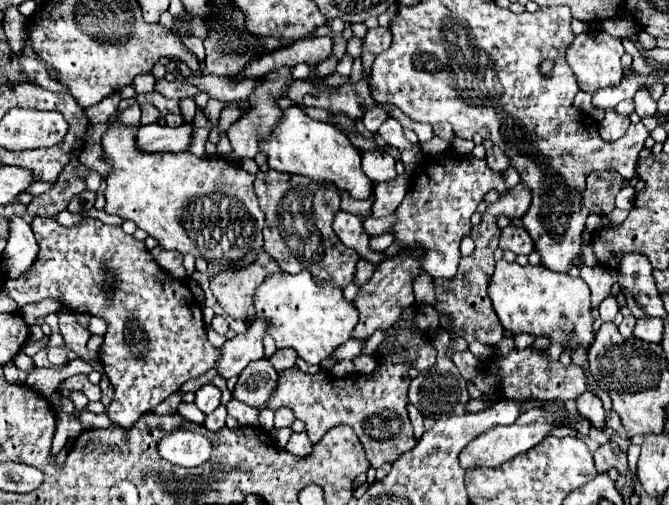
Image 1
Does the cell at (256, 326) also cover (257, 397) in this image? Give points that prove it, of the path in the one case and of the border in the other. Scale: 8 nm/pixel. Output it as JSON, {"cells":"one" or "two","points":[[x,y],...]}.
{"cells":"two","points":[[237,378],[239,377],[239,374],[242,373],[242,371],[251,362],[264,359]]}

